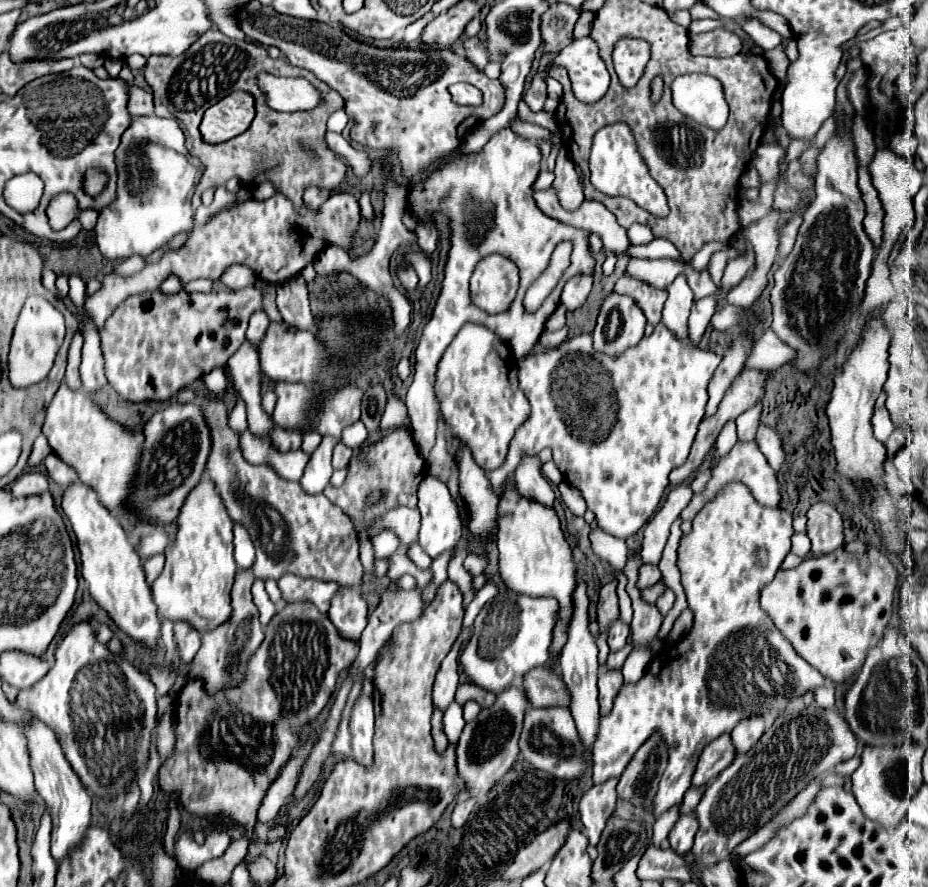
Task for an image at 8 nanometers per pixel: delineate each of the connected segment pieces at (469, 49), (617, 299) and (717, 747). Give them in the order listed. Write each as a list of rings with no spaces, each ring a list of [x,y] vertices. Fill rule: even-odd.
[[[468,38],[464,42],[466,48],[466,58],[482,72],[484,66],[488,64],[488,54],[484,54],[484,46],[478,42],[478,38]]]
[[[608,294],[592,332],[594,348],[616,358],[642,340],[644,326],[646,318],[632,298]]]
[[[722,734],[720,738],[716,738],[716,742],[710,742],[702,750],[696,770],[692,774],[692,788],[700,788],[710,780],[714,780],[726,766],[732,764],[732,760],[734,760],[734,754],[732,754],[730,736]]]

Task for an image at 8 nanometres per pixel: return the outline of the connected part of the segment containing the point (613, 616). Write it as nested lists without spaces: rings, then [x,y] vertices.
[[[616,580],[602,586],[600,600],[598,600],[598,606],[596,606],[596,614],[598,614],[598,628],[600,628],[598,634],[606,632],[620,618],[618,596],[616,596]]]

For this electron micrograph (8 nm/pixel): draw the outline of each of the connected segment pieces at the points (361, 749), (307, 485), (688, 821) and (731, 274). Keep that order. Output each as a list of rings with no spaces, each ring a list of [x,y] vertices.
[[[364,682],[362,694],[354,704],[352,718],[350,718],[350,732],[352,732],[352,750],[354,760],[370,766],[372,764],[372,736],[374,736],[374,710],[372,710],[372,684]]]
[[[323,436],[318,450],[312,453],[312,462],[308,462],[308,470],[304,472],[300,484],[308,494],[320,494],[334,472],[332,468],[332,453],[339,439],[332,436]]]
[[[690,814],[690,816],[680,816],[674,830],[670,832],[668,840],[670,840],[670,846],[672,850],[678,854],[678,856],[686,856],[690,850],[692,850],[692,844],[694,844],[694,834],[698,830],[698,822],[696,822],[696,816]]]
[[[748,248],[742,256],[734,258],[728,262],[726,266],[726,272],[724,272],[724,278],[720,282],[720,288],[734,288],[746,274],[748,270],[755,264],[755,253],[752,248]]]

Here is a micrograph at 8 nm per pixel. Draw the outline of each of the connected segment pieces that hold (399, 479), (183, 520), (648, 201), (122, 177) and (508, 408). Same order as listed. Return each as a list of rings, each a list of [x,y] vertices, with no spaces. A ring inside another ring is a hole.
[[[398,428],[398,430],[390,432],[382,440],[378,440],[374,446],[364,448],[360,454],[356,454],[350,460],[348,478],[346,478],[344,486],[340,486],[340,488],[328,486],[324,490],[328,500],[332,504],[340,506],[344,510],[344,514],[354,522],[354,530],[358,534],[366,532],[374,518],[384,516],[392,508],[398,508],[398,506],[416,508],[416,490],[418,490],[420,480],[426,474],[426,462],[420,458],[420,454],[418,454],[418,450],[414,446],[414,440],[412,440],[412,432],[408,428]],[[360,454],[372,454],[372,470],[364,470],[364,466],[360,466]],[[372,490],[386,490],[386,496],[384,496],[384,502],[380,502],[372,510],[366,510],[364,498]]]
[[[204,476],[200,486],[192,490],[188,502],[184,502],[178,516],[180,530],[172,550],[166,554],[162,574],[152,584],[152,596],[160,610],[160,616],[170,622],[188,622],[198,632],[216,630],[228,622],[232,614],[230,588],[236,574],[234,544],[232,544],[232,520],[216,492],[214,482]]]
[[[624,122],[610,124],[594,134],[594,144],[592,144],[592,152],[590,152],[590,174],[592,174],[592,178],[590,178],[592,184],[600,192],[610,194],[610,196],[632,198],[642,210],[650,212],[656,218],[668,216],[670,208],[668,208],[666,194],[664,194],[662,186],[648,174],[648,166],[644,164],[644,160],[638,152],[638,144],[636,144],[634,134],[628,124],[624,124]]]
[[[136,116],[132,124],[122,134],[120,146],[116,150],[116,170],[118,170],[118,188],[116,198],[106,208],[100,210],[96,232],[96,244],[108,260],[126,260],[132,254],[148,256],[154,250],[162,248],[176,234],[192,228],[192,208],[190,198],[196,188],[196,178],[200,178],[200,162],[192,158],[184,146],[184,132],[180,130],[174,118],[158,116]]]
[[[474,322],[460,328],[444,352],[436,372],[440,414],[452,434],[472,450],[476,464],[486,472],[492,472],[504,464],[514,432],[530,416],[530,404],[518,388],[516,374],[518,368],[510,346],[496,338],[496,334],[492,334],[486,326]]]

